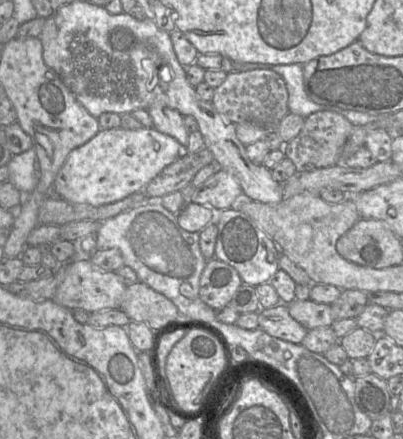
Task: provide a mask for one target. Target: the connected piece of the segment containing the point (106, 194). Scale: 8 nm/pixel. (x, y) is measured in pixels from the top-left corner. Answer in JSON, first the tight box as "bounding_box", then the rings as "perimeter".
{"bounding_box":[53,127,183,206],"perimeter":[[[122,127],[100,131],[84,145],[73,149],[59,172],[54,183],[53,192],[56,196],[76,204],[101,206],[120,201],[134,193],[142,192],[165,167],[172,164],[182,155],[183,146],[172,136],[161,133],[153,128],[137,130]]]}

